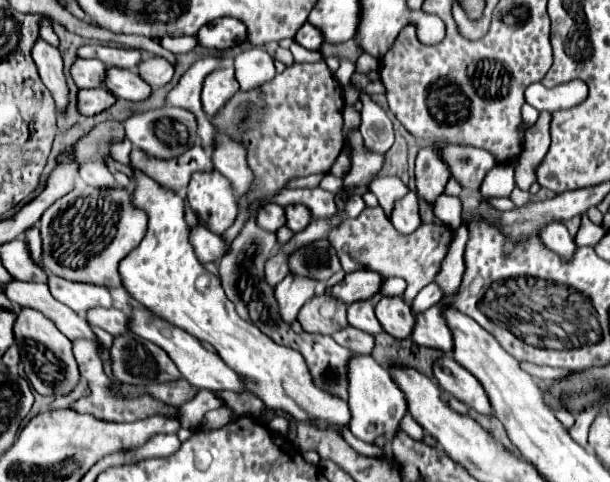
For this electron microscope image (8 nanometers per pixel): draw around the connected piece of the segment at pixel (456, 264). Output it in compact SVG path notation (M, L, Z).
M462 224L454 230L452 242L450 242L450 252L446 252L438 276L434 278L434 282L442 288L444 296L456 296L458 288L462 284L462 276L466 272L466 262L464 262L464 250L469 240L468 227Z

